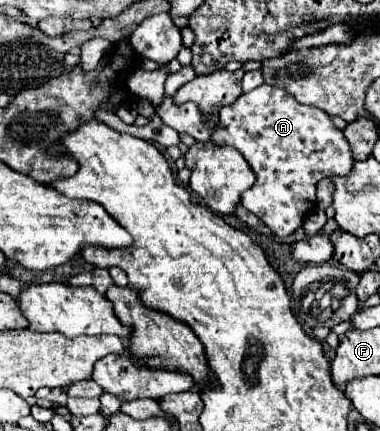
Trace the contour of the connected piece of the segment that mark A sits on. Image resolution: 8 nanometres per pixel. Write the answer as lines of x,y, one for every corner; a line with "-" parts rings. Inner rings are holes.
260,85
250,93
242,93
232,105
222,107
220,111
218,129
212,133
212,143
234,147
240,151
244,159
250,163
252,171
256,173
256,183
242,193
240,203
260,217
278,237
286,237
294,233
306,219
308,211
314,207
316,199
316,183
328,175
346,175
352,169
352,153
348,141
340,129
334,127
328,113
316,107
308,107
296,101
292,93
286,89
278,89
272,85

